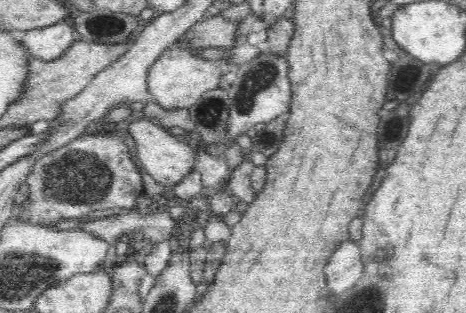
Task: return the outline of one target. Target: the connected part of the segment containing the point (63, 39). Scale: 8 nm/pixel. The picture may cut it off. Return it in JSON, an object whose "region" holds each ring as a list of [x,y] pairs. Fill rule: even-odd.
{"region":[[[68,19],[21,33],[30,55],[45,61],[59,58],[78,39],[74,25]]]}

